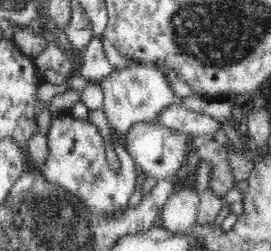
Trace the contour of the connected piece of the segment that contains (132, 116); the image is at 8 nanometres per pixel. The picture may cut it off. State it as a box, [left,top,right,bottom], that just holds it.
[96,63,175,139]

